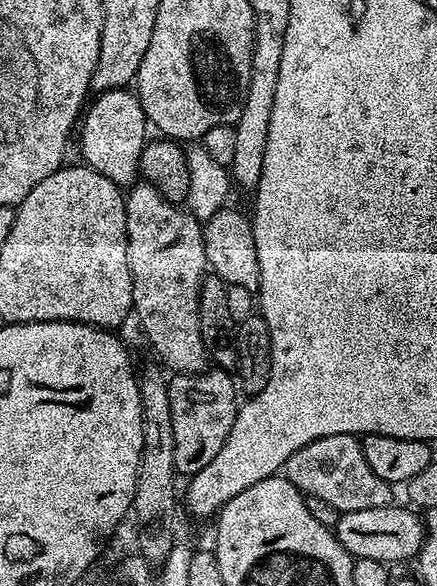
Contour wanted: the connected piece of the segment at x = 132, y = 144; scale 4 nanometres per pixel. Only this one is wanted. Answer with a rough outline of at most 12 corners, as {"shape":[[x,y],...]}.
{"shape":[[131,89],[106,90],[78,122],[94,172],[137,181],[150,123]]}

